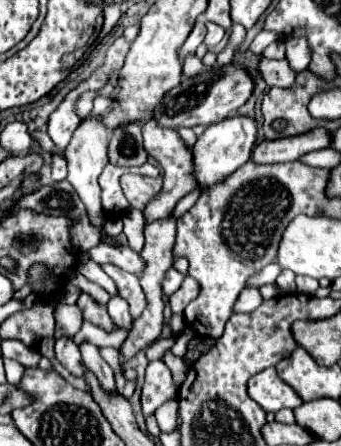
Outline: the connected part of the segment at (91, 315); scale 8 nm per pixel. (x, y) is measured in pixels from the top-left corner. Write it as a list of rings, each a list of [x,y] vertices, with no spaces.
[[[82,292],[77,301],[77,305],[81,307],[85,319],[89,319],[91,323],[99,325],[99,327],[105,329],[105,331],[111,331],[111,329],[113,329],[113,321],[111,321],[111,317],[109,317],[107,309],[101,307],[101,305],[99,305],[95,299],[91,299],[88,294]]]

